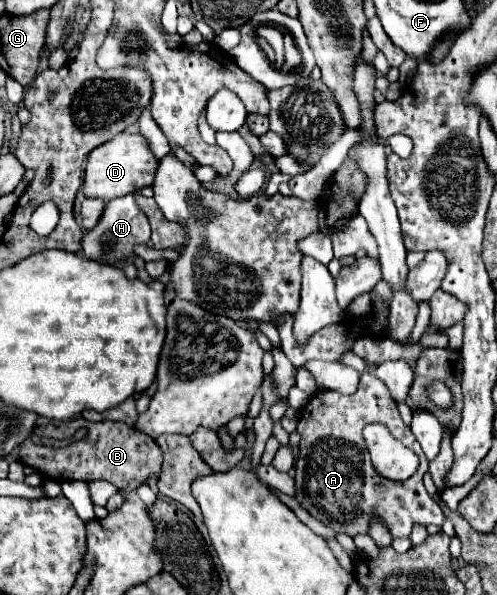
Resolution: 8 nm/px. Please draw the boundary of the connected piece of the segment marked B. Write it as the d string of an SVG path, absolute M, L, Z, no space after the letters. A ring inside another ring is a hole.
M115 421L87 423L87 429L89 429L89 435L85 439L75 441L73 445L63 449L35 445L31 439L25 439L19 447L19 461L23 465L33 467L45 479L53 479L53 481L105 479L119 489L127 487L129 481L147 483L151 477L159 477L163 453L161 453L161 447L151 437L143 435L135 427L129 427L125 423L115 423Z

